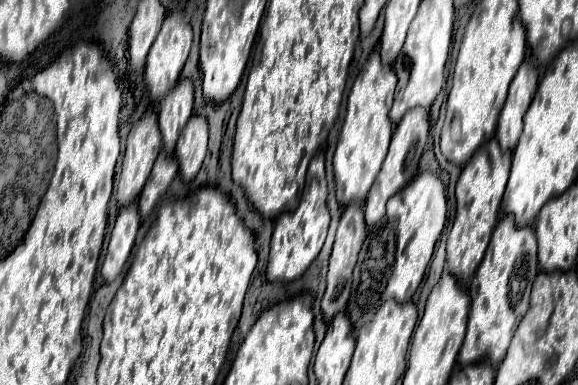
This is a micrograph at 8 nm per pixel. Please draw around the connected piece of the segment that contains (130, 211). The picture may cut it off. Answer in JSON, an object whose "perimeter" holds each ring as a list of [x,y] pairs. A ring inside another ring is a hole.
{"perimeter":[[[136,202],[120,208],[116,224],[110,234],[106,258],[102,264],[102,276],[106,282],[112,282],[122,272],[122,268],[130,256],[130,250],[134,246],[138,226],[140,226],[140,216],[138,216]]]}

